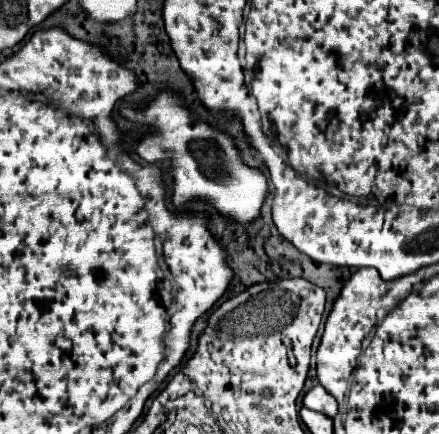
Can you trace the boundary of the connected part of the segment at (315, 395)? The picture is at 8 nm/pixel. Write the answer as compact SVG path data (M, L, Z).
M315 386L311 392L305 394L303 398L303 404L309 408L309 410L315 410L315 412L321 412L329 418L335 418L337 414L337 402L335 398L321 386Z

